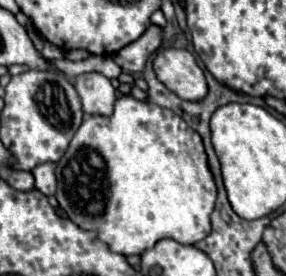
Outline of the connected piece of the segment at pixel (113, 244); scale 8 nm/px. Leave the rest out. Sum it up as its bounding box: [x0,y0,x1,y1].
[56,96,218,256]

